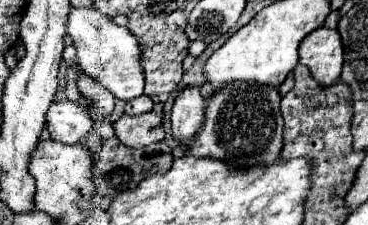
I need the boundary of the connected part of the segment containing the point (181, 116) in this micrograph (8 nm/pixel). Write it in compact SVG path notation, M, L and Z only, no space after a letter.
M195 86L183 88L175 98L171 112L173 136L179 142L189 142L201 128L201 122L205 118L203 114L205 114L205 98L201 96L199 88Z

